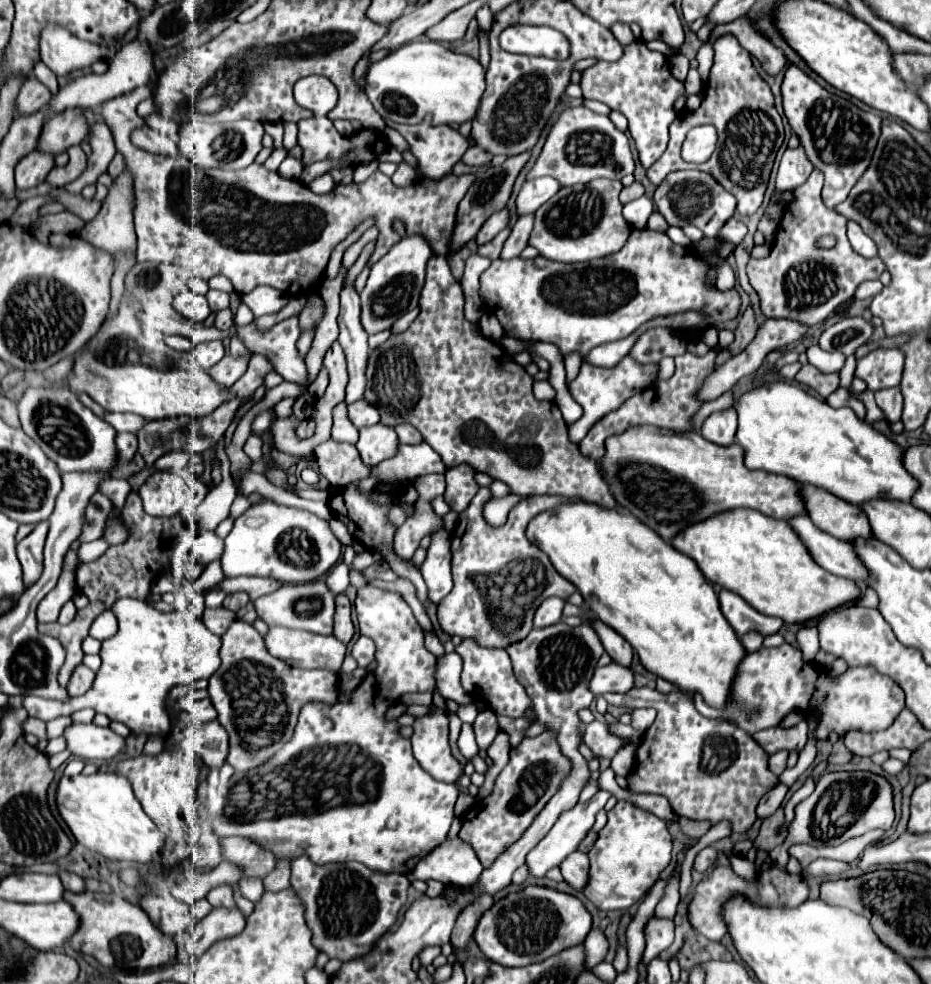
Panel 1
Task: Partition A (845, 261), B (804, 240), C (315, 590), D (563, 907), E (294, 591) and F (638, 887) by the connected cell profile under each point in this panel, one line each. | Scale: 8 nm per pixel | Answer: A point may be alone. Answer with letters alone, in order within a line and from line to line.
A B
C E
D
F

